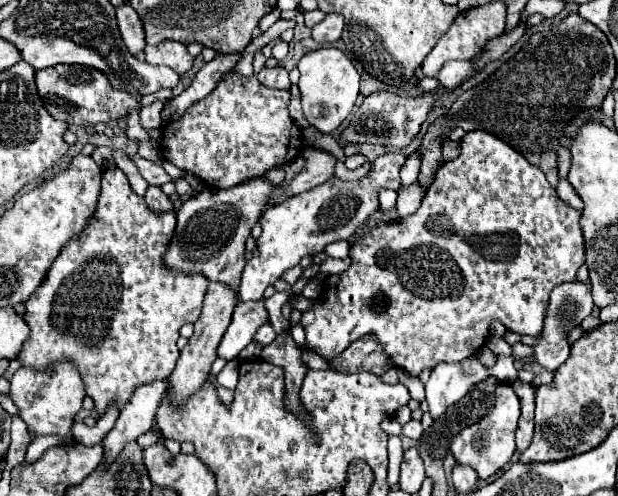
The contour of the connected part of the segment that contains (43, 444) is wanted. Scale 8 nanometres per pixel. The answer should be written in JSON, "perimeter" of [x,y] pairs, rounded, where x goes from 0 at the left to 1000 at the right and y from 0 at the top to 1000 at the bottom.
{"perimeter":[[[63,881],[63,885],[57,885],[57,889],[50,889],[50,897],[47,897],[47,905],[44,905],[44,917],[40,917],[40,925],[37,925],[37,938],[50,938],[50,933],[57,933],[60,925],[63,925],[63,917],[70,917],[79,901],[86,901],[86,897],[95,897],[95,893],[108,893],[108,889],[99,889],[95,881],[89,885],[89,881]]]}

